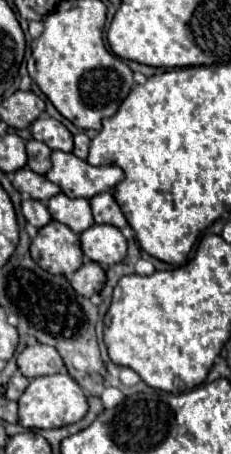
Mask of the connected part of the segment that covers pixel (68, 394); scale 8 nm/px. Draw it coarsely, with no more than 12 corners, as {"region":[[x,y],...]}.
{"region":[[67,373],[31,379],[19,423],[55,429],[89,405]]}

